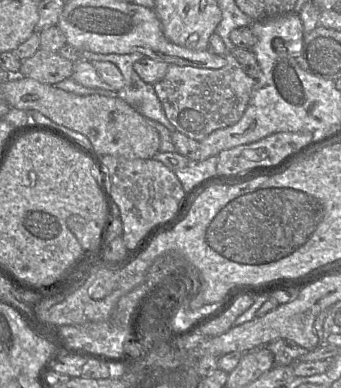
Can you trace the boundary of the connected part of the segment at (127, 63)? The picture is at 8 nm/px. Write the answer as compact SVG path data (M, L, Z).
M85 50L81 51L81 54L82 60L107 61L115 64L125 79L125 86L117 92L117 97L134 107L145 118L155 120L171 132L174 131L154 90L154 85L144 82L133 69L134 63L145 55L138 52L101 54Z

